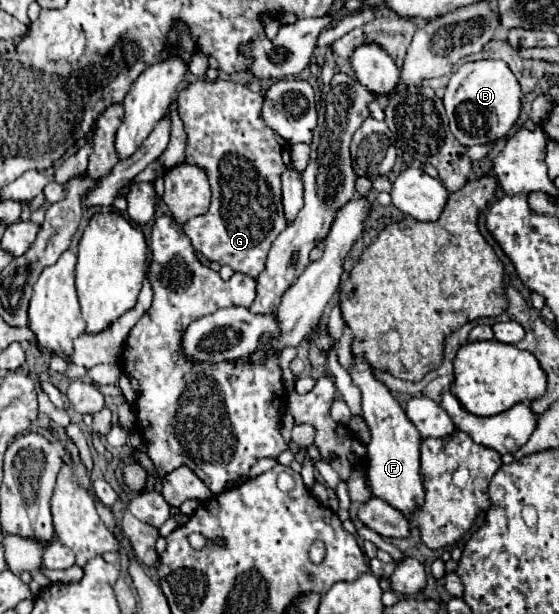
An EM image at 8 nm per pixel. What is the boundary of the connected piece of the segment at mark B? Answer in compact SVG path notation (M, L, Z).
M504 61L464 63L452 77L444 93L444 107L450 117L450 129L464 145L488 145L508 135L520 115L522 89Z

